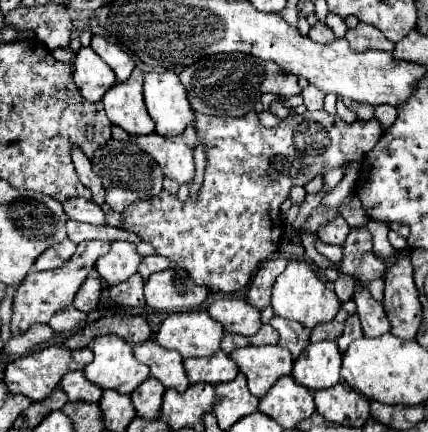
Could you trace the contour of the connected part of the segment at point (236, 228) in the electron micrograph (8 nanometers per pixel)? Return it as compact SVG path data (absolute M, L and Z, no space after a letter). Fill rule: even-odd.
M324 110L306 112L302 116L290 114L276 128L260 126L256 112L248 112L244 118L212 118L198 114L196 128L208 152L206 174L198 196L182 202L176 194L164 194L162 190L154 198L130 204L122 212L122 226L126 232L134 232L144 242L150 242L158 256L164 256L184 268L196 284L224 294L242 290L260 264L278 250L284 234L280 207L288 198L290 188L304 186L314 176L340 168L350 160L360 162L382 136L382 124L376 118L346 124L338 114L328 114Z

